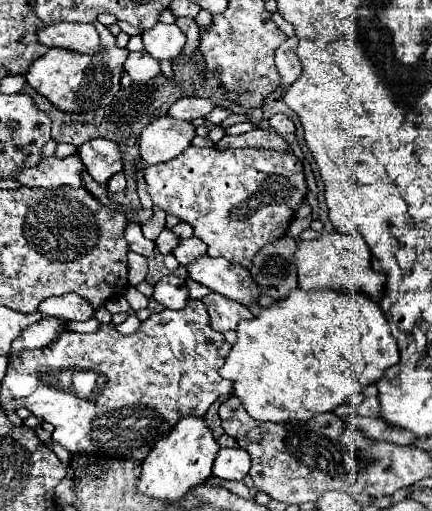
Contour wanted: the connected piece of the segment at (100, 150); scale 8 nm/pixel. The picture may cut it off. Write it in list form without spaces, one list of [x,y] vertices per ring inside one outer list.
[[[92,139],[78,147],[78,155],[96,183],[106,183],[114,173],[122,171],[120,151],[114,141]]]

